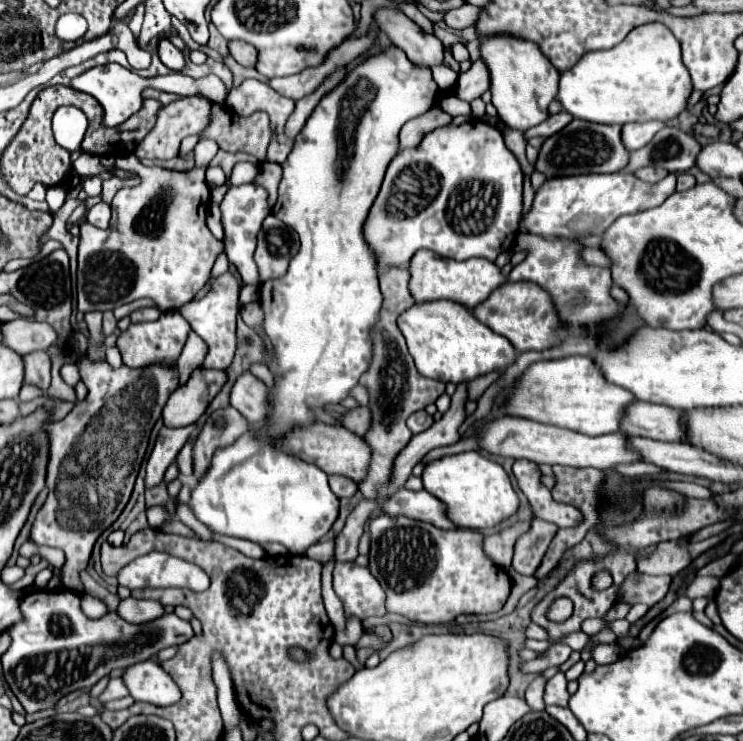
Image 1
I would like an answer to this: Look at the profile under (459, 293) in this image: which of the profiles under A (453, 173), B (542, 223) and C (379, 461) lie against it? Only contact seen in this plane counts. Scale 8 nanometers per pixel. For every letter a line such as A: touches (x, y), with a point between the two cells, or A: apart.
A: touches (448, 257)
B: apart
C: touches (407, 285)

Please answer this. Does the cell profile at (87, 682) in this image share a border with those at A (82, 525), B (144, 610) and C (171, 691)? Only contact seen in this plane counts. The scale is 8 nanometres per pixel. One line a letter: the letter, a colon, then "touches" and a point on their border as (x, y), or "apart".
A: touches (71, 590)
B: touches (138, 623)
C: touches (139, 662)

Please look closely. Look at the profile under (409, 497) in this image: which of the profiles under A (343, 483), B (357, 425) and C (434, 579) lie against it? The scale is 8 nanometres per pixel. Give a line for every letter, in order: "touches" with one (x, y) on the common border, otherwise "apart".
A: apart
B: apart
C: touches (418, 520)

